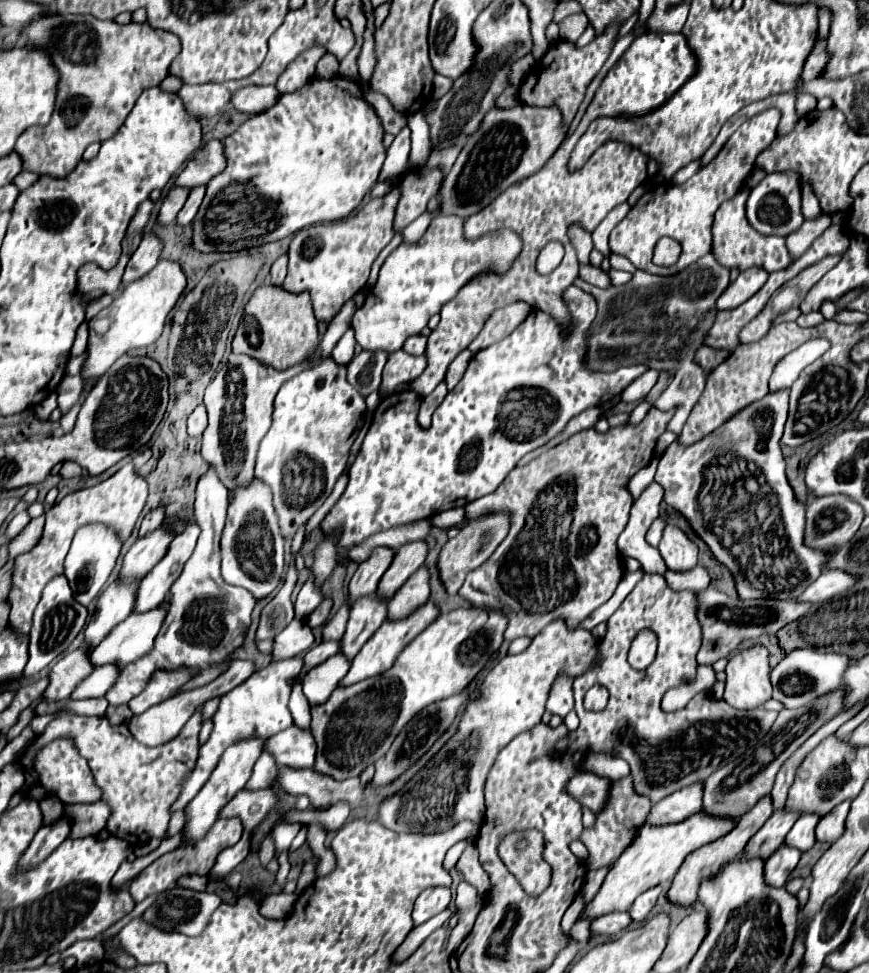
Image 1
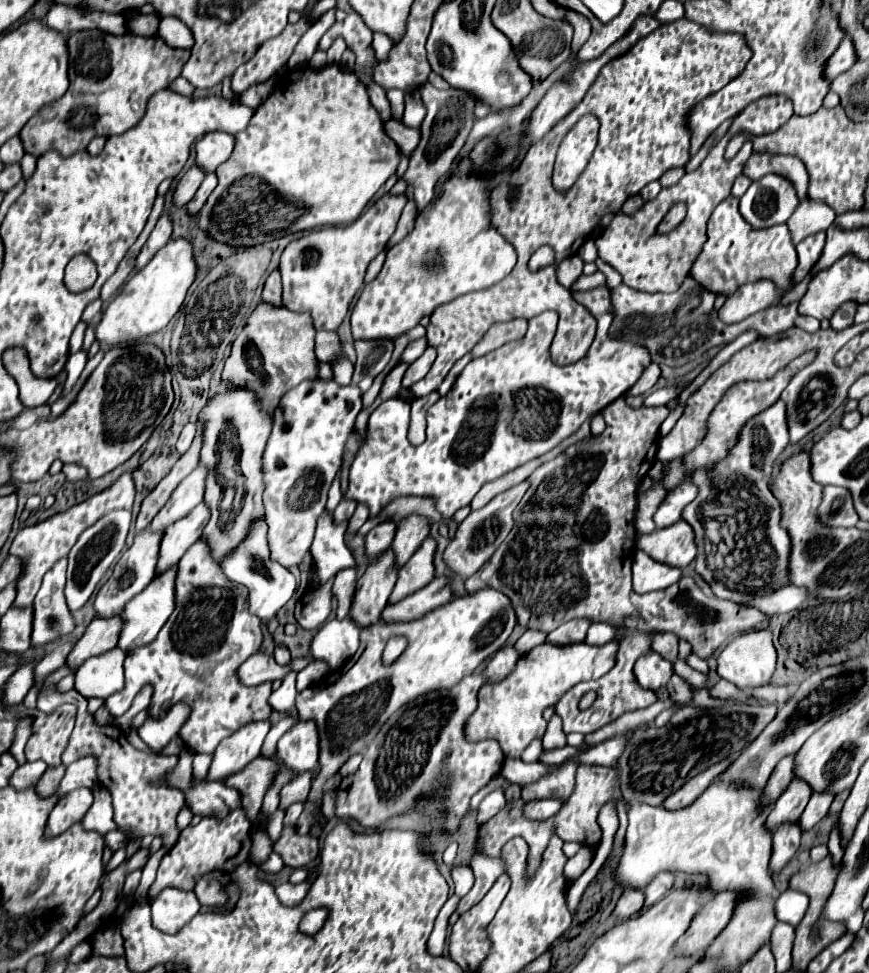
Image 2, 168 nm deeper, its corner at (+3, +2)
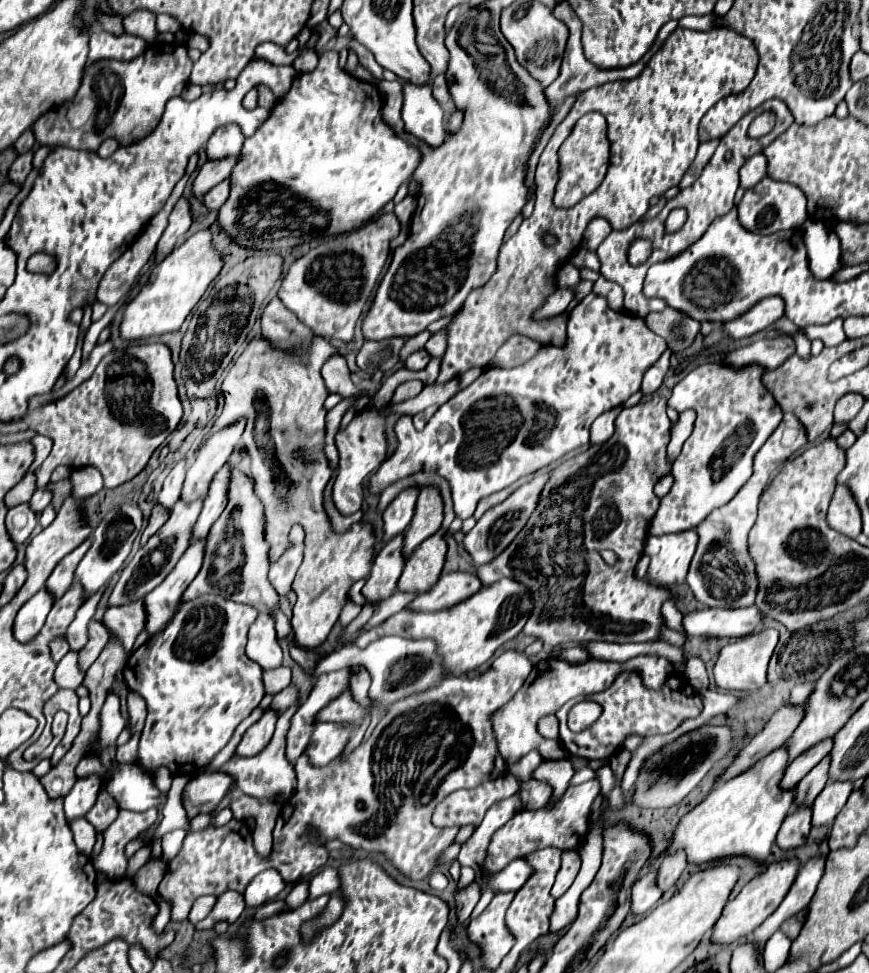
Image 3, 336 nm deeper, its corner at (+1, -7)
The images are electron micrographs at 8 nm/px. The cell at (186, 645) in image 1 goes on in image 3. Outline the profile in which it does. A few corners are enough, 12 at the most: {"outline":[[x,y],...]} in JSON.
{"outline":[[185,602],[129,656],[143,770],[193,774],[265,695],[253,606]]}

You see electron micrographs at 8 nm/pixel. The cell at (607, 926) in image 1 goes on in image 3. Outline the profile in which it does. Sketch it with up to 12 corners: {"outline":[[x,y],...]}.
{"outline":[[657,872],[633,884],[631,912],[645,914],[661,898]]}

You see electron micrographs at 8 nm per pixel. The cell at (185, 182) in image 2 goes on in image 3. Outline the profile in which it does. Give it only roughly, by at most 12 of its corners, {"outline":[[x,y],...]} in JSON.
{"outline":[[237,158],[207,160],[193,180],[193,196],[229,178]]}

